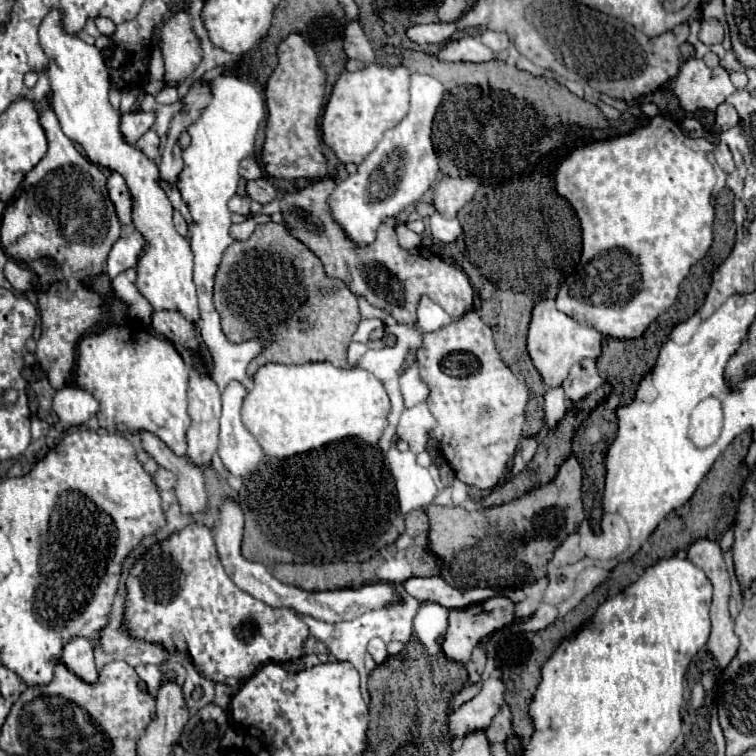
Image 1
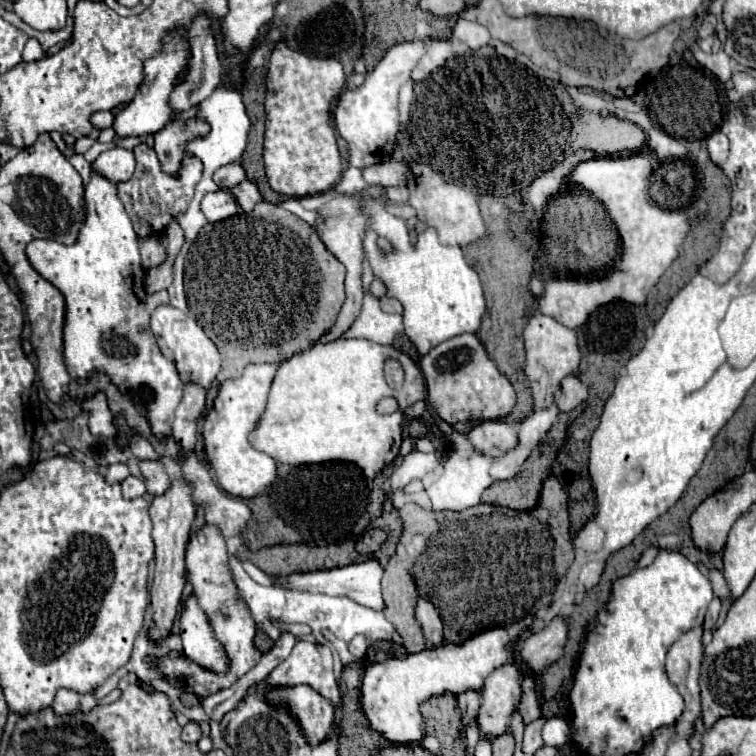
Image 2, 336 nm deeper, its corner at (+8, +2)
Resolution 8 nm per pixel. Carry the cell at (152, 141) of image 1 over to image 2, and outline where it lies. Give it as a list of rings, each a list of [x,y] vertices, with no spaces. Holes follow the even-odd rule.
[[[113,148],[103,152],[95,162],[93,168],[99,168],[99,172],[103,172],[103,176],[107,176],[109,180],[119,182],[127,182],[133,178],[135,172],[135,154],[133,150],[127,148]]]

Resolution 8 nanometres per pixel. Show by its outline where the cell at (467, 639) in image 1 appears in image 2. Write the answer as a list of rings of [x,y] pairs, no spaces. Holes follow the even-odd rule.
[[[425,596],[417,598],[415,616],[419,616],[425,648],[417,654],[409,654],[405,660],[385,660],[381,664],[369,664],[361,684],[361,704],[371,728],[381,732],[395,744],[413,744],[421,740],[421,702],[445,692],[461,694],[469,688],[481,690],[485,678],[495,668],[501,668],[513,654],[513,642],[505,628],[483,630],[459,644],[447,642],[443,636],[443,622],[431,600]]]

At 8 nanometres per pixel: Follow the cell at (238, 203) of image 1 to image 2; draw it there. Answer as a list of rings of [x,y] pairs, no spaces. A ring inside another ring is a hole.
[[[227,190],[211,192],[201,202],[201,210],[203,210],[203,214],[209,222],[219,222],[219,220],[231,218],[231,216],[237,214],[237,208],[239,206],[237,206],[235,198]]]

